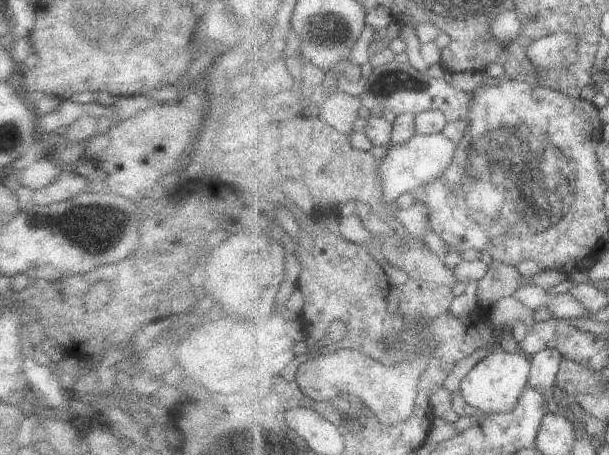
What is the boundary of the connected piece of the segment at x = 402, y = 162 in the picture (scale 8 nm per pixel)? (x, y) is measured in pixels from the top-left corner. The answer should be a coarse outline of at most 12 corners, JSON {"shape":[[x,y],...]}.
{"shape":[[417,133],[380,165],[384,201],[432,183],[459,144]]}

